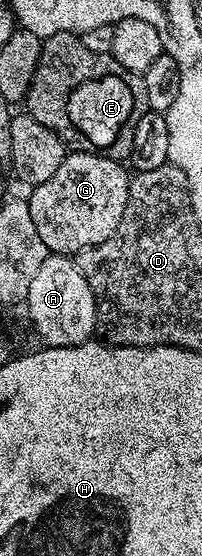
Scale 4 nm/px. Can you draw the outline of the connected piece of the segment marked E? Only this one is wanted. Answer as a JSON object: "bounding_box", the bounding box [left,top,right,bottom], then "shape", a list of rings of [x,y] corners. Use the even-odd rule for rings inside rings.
{"bounding_box":[61,61,148,159],"shape":[[[115,61],[112,69],[92,73],[84,81],[76,81],[64,97],[64,117],[68,117],[68,133],[61,139],[65,146],[82,153],[99,153],[113,159],[127,159],[134,143],[134,127],[148,109],[148,100],[141,74],[126,71]],[[120,145],[120,149],[116,149]]]}

